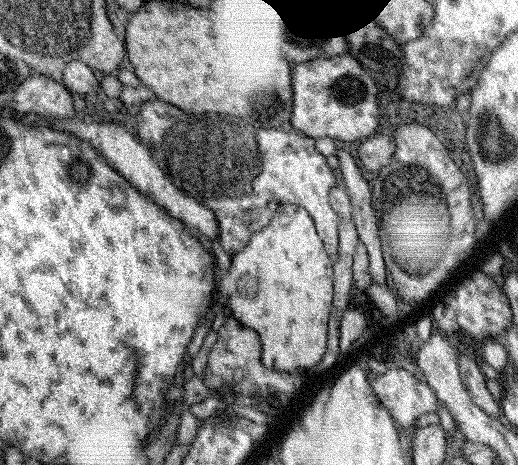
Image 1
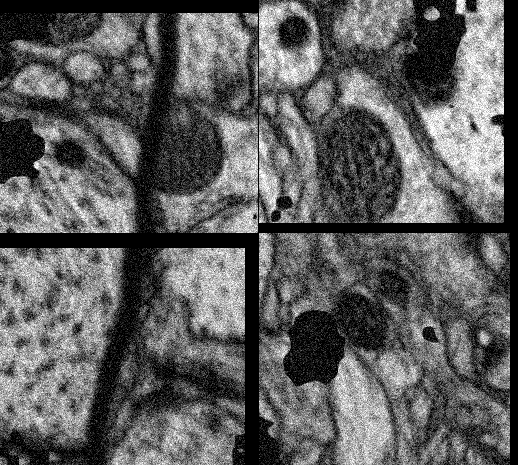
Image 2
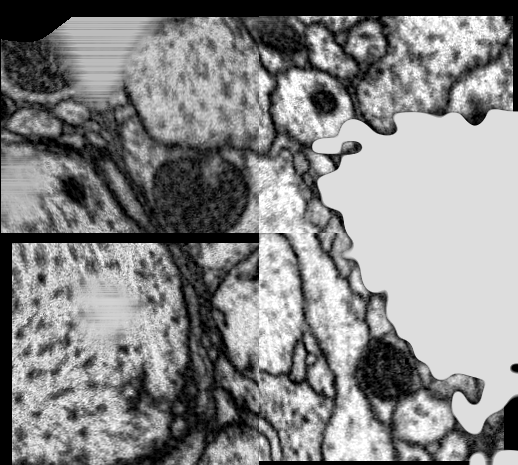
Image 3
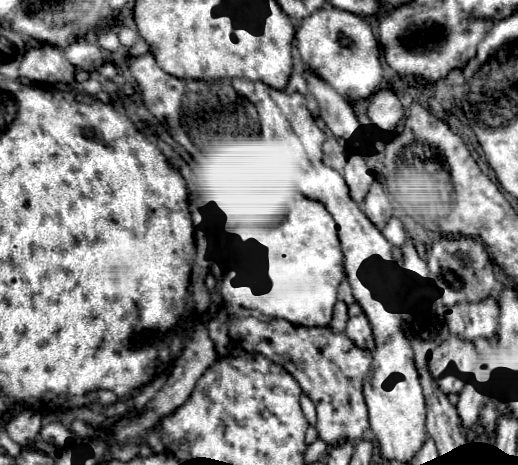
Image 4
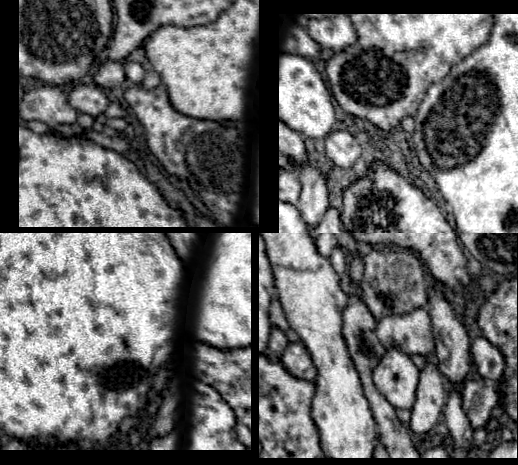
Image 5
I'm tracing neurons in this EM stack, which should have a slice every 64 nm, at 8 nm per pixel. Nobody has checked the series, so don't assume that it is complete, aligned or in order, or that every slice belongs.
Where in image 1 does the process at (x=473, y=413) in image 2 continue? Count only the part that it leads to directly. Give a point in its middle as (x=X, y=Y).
(x=479, y=456)

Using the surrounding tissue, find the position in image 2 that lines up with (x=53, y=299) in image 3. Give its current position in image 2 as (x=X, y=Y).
(x=20, y=258)

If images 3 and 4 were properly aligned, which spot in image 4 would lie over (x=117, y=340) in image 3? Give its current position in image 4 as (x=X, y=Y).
(x=117, y=271)

